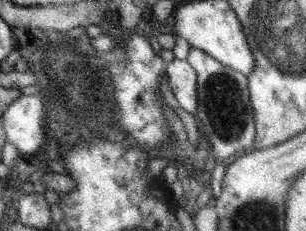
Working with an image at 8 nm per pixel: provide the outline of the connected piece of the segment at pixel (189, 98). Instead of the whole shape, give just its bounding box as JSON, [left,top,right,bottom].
[166,59,198,114]

